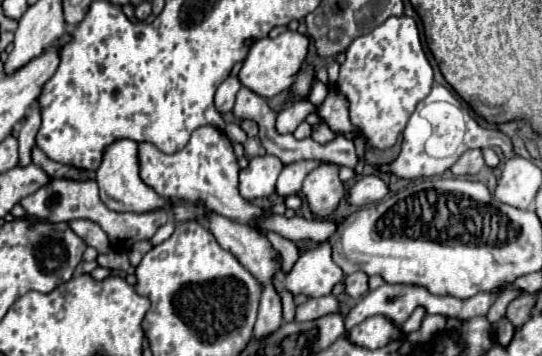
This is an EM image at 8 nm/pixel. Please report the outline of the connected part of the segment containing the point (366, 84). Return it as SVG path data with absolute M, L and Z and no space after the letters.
M393 16L373 32L351 42L341 64L337 88L349 98L351 124L361 128L375 148L391 148L415 106L433 86L433 68L425 58L413 18Z

